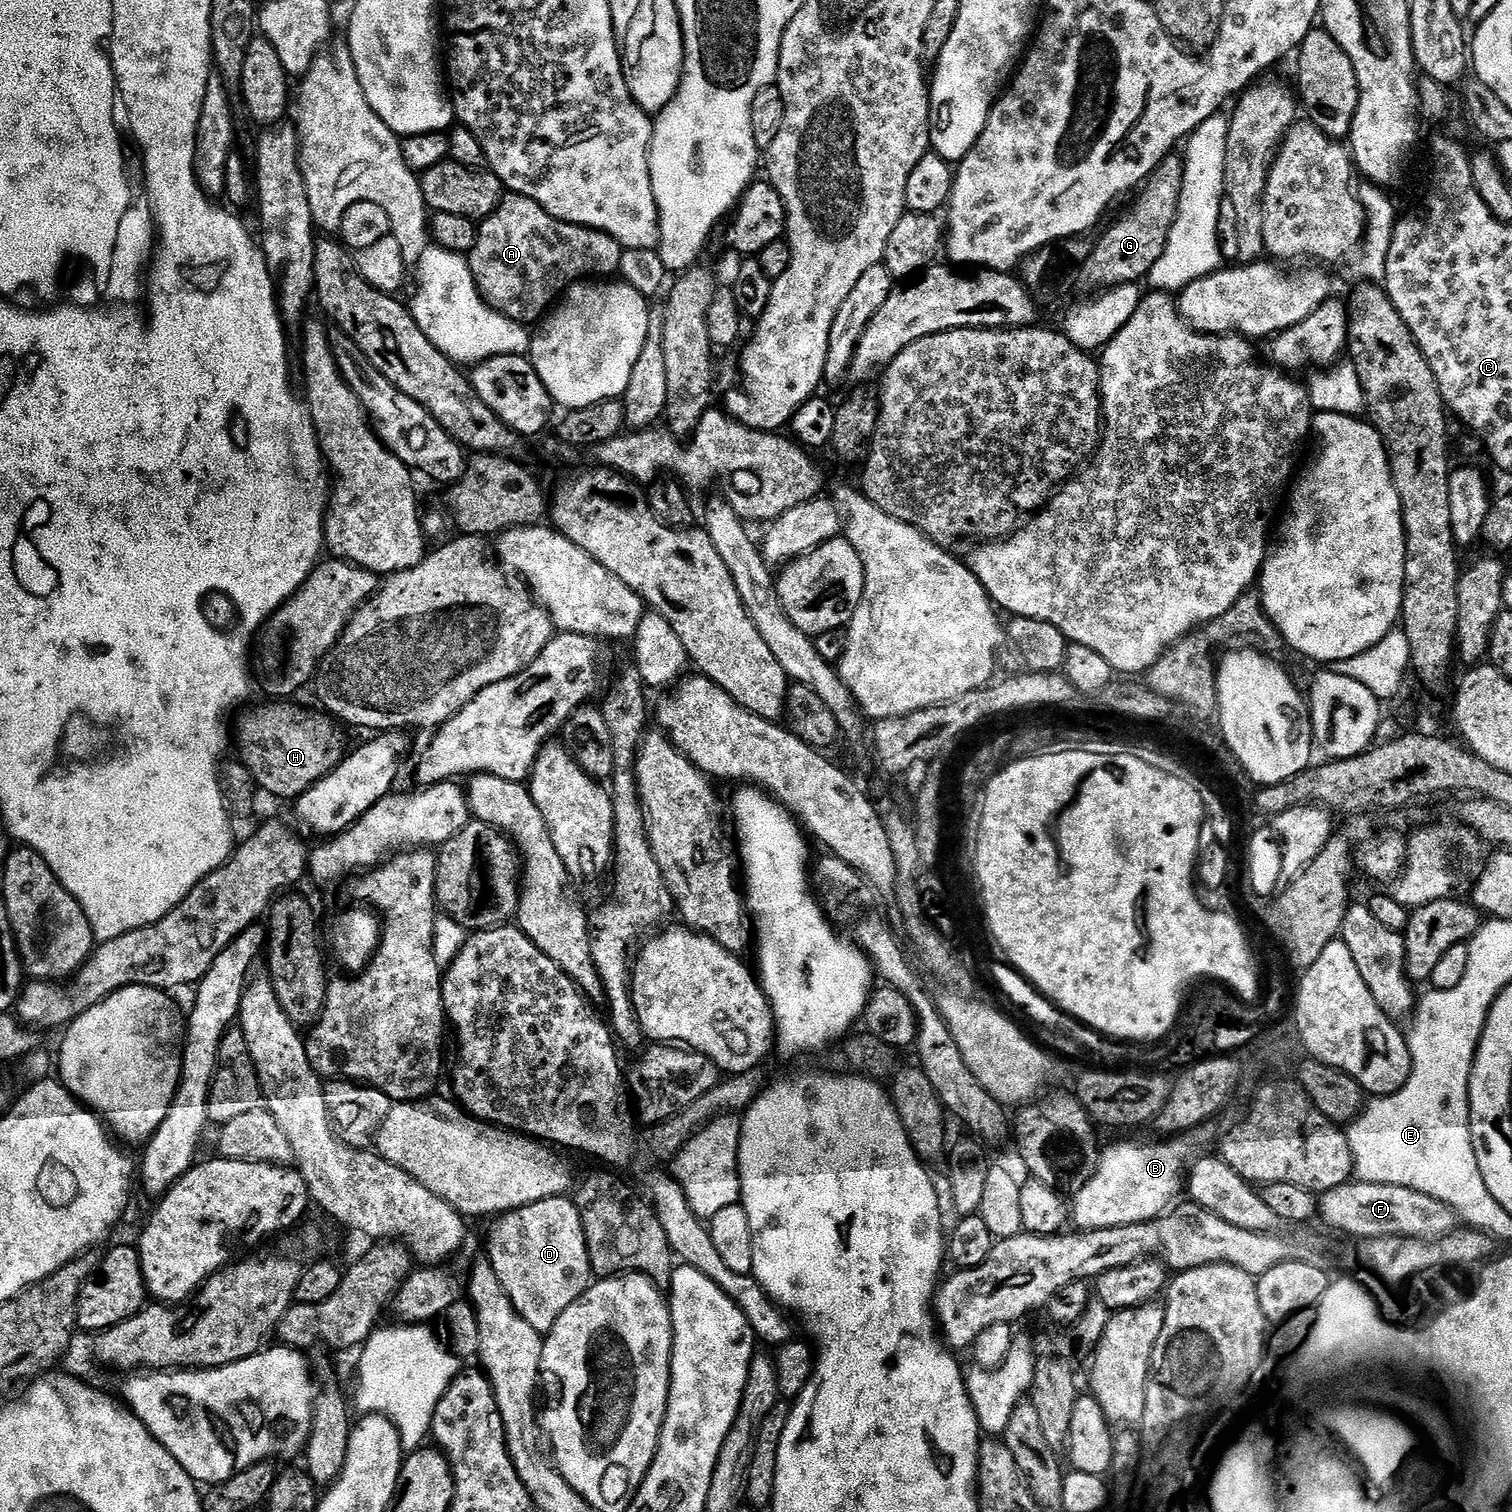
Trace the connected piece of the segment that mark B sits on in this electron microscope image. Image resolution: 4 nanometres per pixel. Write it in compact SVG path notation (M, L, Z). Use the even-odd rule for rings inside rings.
M1187 1139L1165 1140L1168 1140L1165 1144L1139 1144L1136 1140L1124 1140L1121 1144L1110 1145L1105 1152L1103 1149L1095 1168L1091 1169L1089 1176L1092 1177L1070 1200L1070 1220L1076 1223L1073 1225L1080 1230L1102 1230L1141 1224L1161 1215L1177 1199L1176 1191L1179 1188L1181 1191L1182 1175L1192 1152L1191 1146L1184 1141Z

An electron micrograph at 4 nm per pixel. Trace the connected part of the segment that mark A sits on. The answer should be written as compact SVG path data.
M508 194L494 214L479 221L476 244L467 261L480 297L495 312L532 326L571 284L585 278L615 277L620 270L621 253L620 243L605 232L564 224L538 202Z

